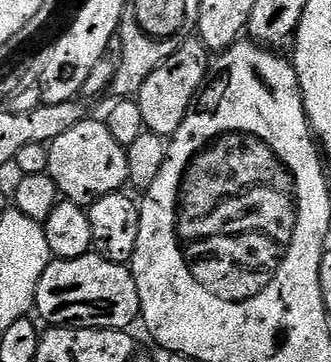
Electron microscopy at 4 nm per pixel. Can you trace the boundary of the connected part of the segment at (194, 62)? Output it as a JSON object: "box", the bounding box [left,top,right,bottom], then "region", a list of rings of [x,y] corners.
{"box":[135,39,211,139],"region":[[[199,39],[184,41],[151,75],[147,75],[147,83],[137,92],[135,100],[139,103],[139,111],[143,115],[146,130],[160,137],[171,139],[175,131],[179,131],[179,123],[187,115],[201,92],[211,72],[211,53]]]}

